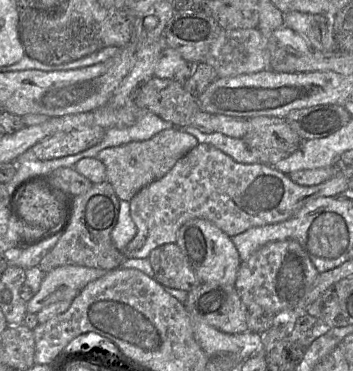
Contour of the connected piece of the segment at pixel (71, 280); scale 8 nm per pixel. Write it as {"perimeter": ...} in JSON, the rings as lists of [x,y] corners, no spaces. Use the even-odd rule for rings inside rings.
{"perimeter":[[[77,265],[59,266],[48,273],[33,297],[26,302],[28,313],[37,314],[42,308],[62,300],[72,301],[90,282],[110,270]]]}

